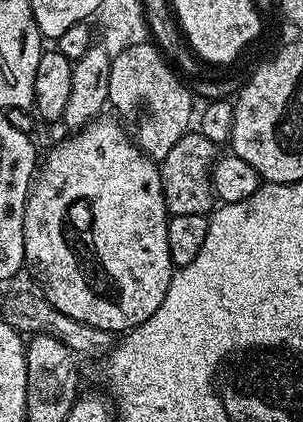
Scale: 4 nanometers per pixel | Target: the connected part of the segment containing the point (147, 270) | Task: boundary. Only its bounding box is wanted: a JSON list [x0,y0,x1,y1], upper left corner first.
[22,115,176,335]

